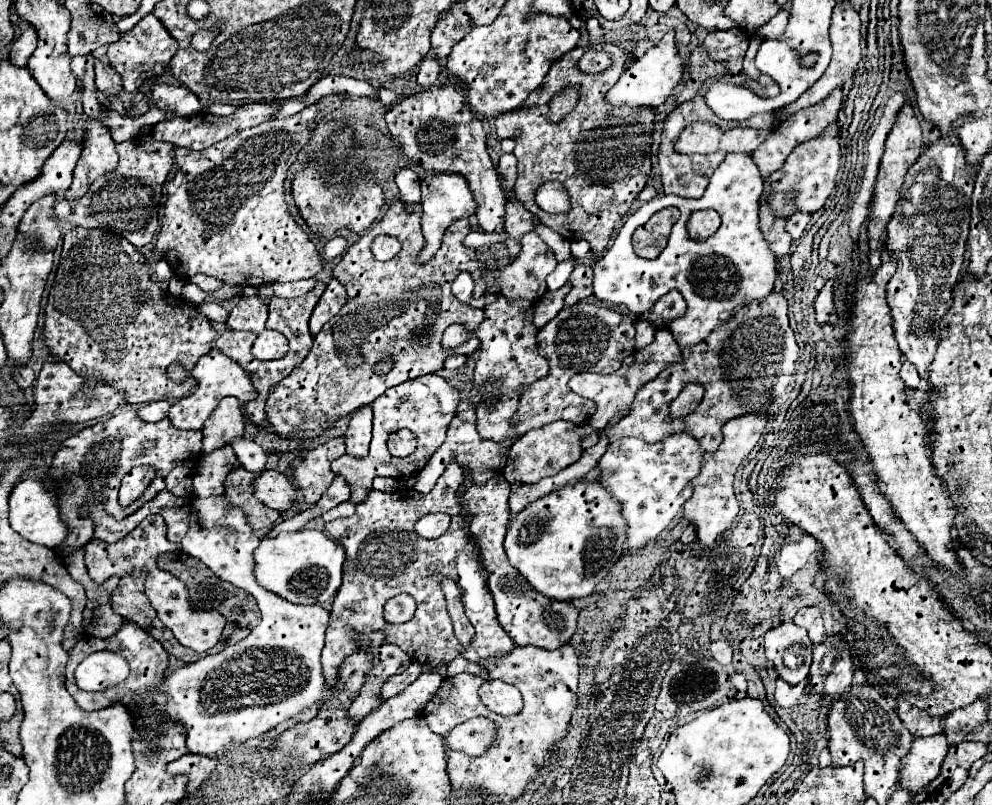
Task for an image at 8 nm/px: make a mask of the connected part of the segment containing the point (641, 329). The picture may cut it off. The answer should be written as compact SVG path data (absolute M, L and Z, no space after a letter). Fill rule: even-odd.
M637 319L637 321L635 321L635 329L637 329L637 335L635 335L635 347L637 347L637 349L643 349L645 345L649 345L649 343L653 341L653 337L655 337L655 327L653 327L651 323Z

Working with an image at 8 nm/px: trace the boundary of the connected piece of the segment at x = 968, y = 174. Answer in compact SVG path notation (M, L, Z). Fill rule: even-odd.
M949 133L949 137L939 137L935 143L925 147L925 153L917 159L915 165L909 167L905 183L901 187L901 197L897 201L897 209L887 225L887 249L897 255L897 271L887 283L887 303L893 313L895 339L899 349L911 361L921 379L929 379L929 365L933 361L933 353L937 349L935 331L937 321L945 317L945 313L953 305L953 287L959 281L959 271L965 261L965 241L969 235L969 205L973 191L975 169L965 165L965 149L961 149L961 141Z

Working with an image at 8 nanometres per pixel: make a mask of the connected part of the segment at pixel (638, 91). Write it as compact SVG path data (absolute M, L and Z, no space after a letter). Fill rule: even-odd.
M667 31L659 45L651 47L641 59L637 59L621 77L619 81L607 91L605 101L615 107L631 105L631 107L651 107L655 109L661 105L673 91L673 87L683 77L683 61L679 57L679 51L675 49L675 33Z

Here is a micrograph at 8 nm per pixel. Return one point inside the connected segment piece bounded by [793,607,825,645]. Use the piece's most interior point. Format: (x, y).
(810, 618)

